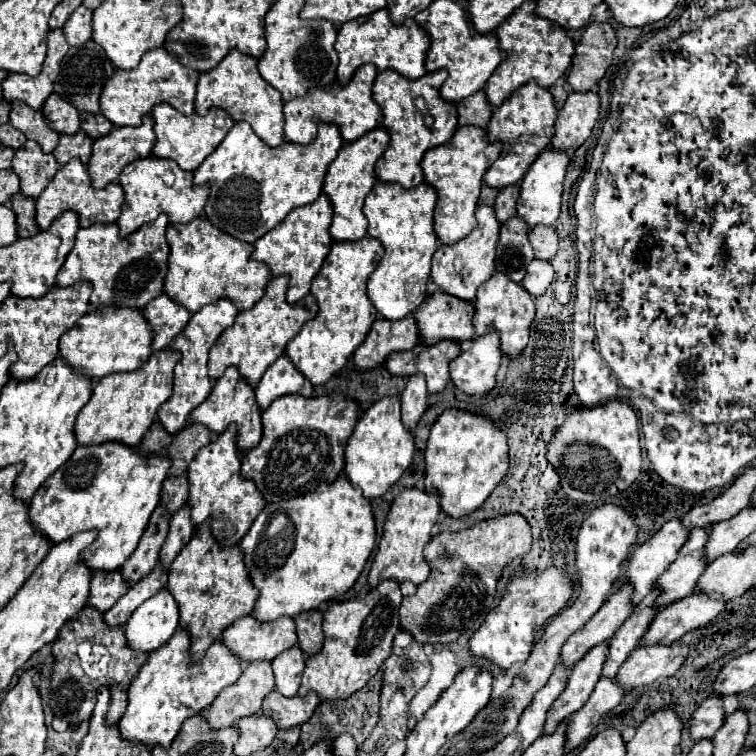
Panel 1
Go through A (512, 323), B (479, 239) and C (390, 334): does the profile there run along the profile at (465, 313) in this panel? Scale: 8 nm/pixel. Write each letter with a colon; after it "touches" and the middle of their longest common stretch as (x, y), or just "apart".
A: touches (472, 320)
B: touches (455, 296)
C: touches (417, 326)

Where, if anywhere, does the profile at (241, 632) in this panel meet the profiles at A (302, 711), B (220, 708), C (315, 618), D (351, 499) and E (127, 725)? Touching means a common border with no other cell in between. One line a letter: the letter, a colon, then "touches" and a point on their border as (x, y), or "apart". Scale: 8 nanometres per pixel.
A: apart
B: touches (258, 659)
C: touches (295, 630)
D: touches (270, 620)
E: touches (231, 650)

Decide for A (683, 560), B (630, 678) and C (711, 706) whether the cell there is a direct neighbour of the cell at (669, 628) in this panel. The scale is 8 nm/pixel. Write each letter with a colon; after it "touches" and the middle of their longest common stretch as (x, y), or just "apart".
A: touches (678, 599)
B: touches (658, 643)
C: apart

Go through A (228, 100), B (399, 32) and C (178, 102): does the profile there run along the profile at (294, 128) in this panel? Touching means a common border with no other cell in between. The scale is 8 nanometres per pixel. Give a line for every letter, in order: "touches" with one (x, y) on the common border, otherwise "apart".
A: touches (284, 121)
B: touches (356, 69)
C: apart

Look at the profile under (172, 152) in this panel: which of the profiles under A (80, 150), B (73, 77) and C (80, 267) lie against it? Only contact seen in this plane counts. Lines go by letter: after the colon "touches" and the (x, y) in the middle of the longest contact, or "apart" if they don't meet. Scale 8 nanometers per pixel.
A: apart
B: apart
C: apart

